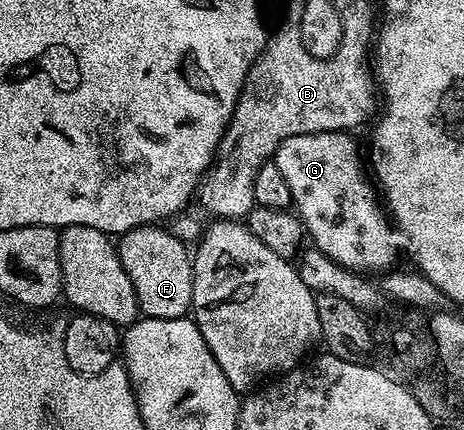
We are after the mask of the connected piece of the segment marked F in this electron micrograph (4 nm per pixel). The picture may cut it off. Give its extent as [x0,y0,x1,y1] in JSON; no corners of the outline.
[116,227,194,318]

